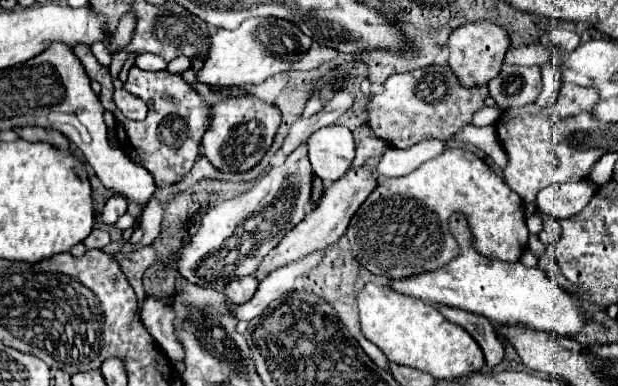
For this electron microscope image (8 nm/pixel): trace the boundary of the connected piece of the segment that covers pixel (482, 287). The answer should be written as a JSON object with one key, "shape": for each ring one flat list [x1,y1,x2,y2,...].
{"shape":[[458,212,450,216,449,228,460,246,458,256,450,264,444,264,444,268,434,272,424,272,402,280,388,280,388,288,434,306,442,304,486,316,494,326,526,326,532,330,564,336,578,332,586,324,586,316,580,314,576,300,566,294,544,270,526,268,520,262,510,264,502,260,490,260,478,254,472,246,468,220]]}

